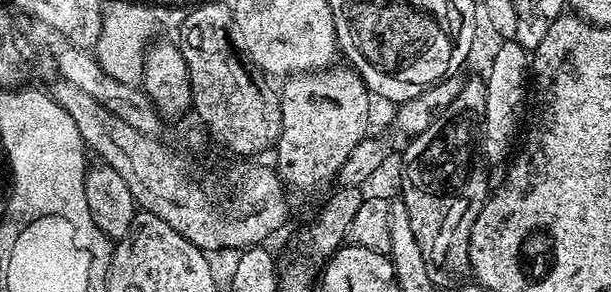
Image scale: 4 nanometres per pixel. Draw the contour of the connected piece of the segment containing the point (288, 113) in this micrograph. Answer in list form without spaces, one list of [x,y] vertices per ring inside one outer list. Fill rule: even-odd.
[[[346,64],[311,70],[309,74],[292,74],[283,82],[282,131],[276,147],[278,177],[291,191],[314,190],[325,182],[333,183],[341,165],[370,130],[370,89],[358,71]]]

